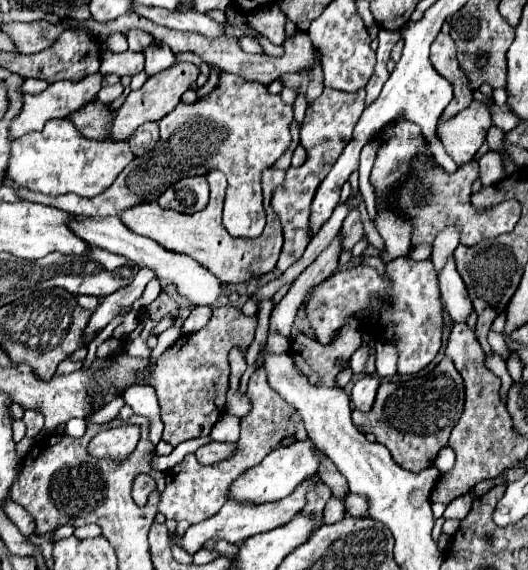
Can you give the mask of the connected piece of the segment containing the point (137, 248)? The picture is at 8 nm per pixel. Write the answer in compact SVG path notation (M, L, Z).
M78 216L76 220L70 222L70 226L90 246L104 248L114 254L122 254L122 256L130 258L132 262L136 262L140 268L150 268L158 280L170 280L172 284L176 284L178 294L196 306L198 304L214 304L214 300L218 300L218 296L222 292L222 282L214 274L210 274L210 270L202 268L202 264L198 264L194 258L188 258L186 254L170 252L170 250L162 248L160 244L156 244L154 240L134 234L130 228L126 228L122 224L122 220L118 216L108 216L108 218Z

